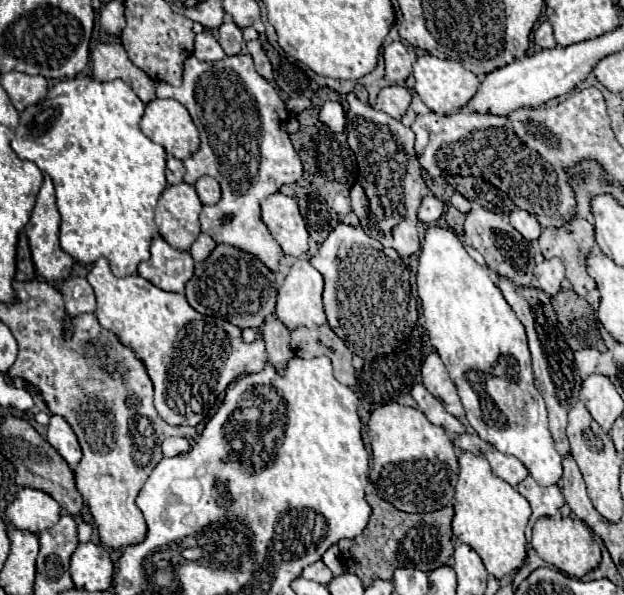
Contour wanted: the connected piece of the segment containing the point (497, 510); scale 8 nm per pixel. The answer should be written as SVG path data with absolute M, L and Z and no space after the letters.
M462 452L458 458L460 474L456 482L456 502L454 502L454 536L472 546L494 578L504 578L514 574L526 562L526 538L524 528L530 518L528 500L514 490L508 482L498 478L484 456L472 452Z

